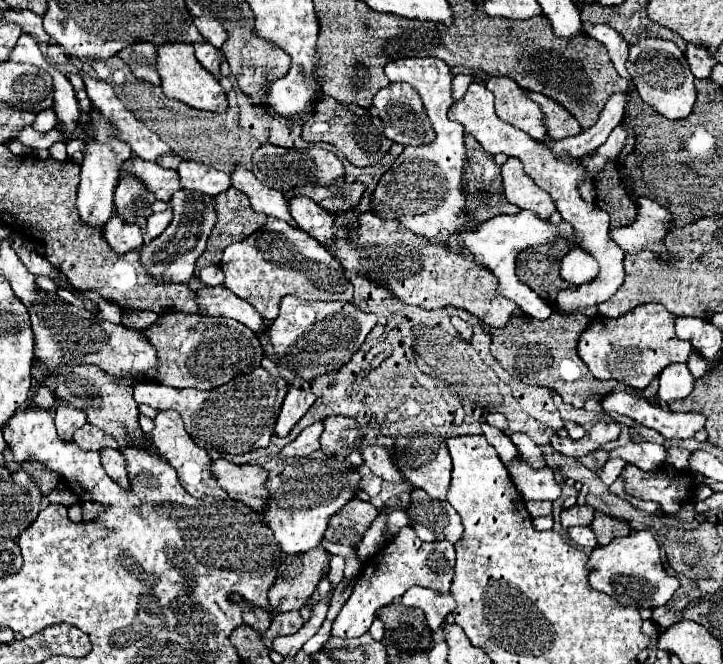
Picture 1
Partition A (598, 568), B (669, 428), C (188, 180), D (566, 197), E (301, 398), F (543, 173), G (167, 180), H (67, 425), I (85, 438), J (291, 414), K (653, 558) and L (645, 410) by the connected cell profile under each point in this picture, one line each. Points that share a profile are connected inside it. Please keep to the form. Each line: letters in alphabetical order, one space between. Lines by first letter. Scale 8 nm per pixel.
A K
B L
C
D F
E J
G
H
I

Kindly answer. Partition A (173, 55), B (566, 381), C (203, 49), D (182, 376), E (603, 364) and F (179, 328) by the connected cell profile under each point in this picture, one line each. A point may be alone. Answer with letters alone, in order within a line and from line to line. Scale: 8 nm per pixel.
A
B
C
D F
E

